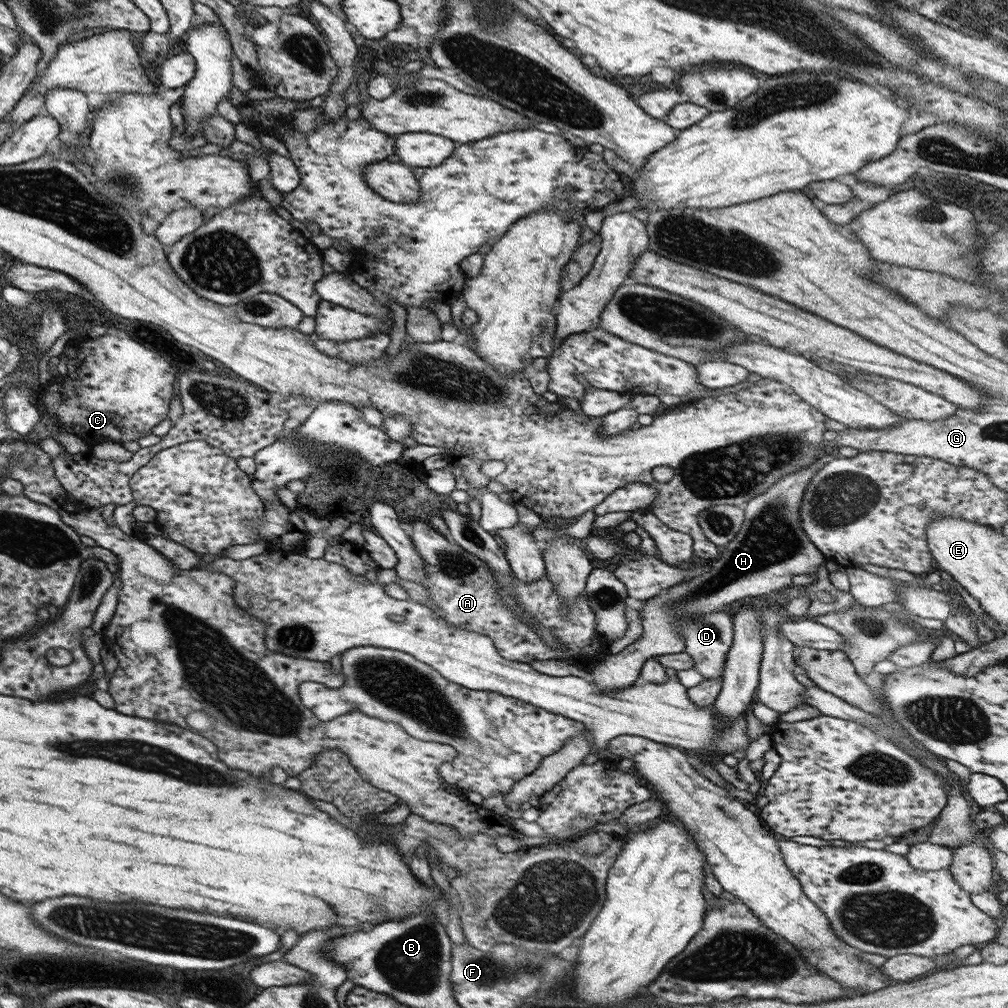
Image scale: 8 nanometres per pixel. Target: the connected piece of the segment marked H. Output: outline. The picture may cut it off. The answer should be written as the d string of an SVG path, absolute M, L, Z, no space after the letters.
M812 465L797 472L792 472L791 475L775 482L762 494L744 503L744 520L741 529L725 545L723 552L719 553L714 560L707 562L706 568L699 573L697 572L697 576L691 577L689 581L683 581L676 586L670 587L666 592L660 592L656 596L645 600L645 606L641 606L637 610L639 612L639 624L641 624L639 637L615 654L604 653L603 658L590 670L589 681L597 683L601 689L619 689L631 685L631 683L638 681L640 666L649 657L684 651L685 641L677 631L677 623L675 623L677 618L681 618L681 616L683 618L691 618L691 616L695 618L695 616L701 616L701 614L707 614L707 612L717 612L721 606L745 597L764 600L774 592L792 585L791 576L795 576L795 574L814 575L817 568L823 564L824 556L805 536L800 528L798 518L801 496L809 480L815 474L811 469Z

